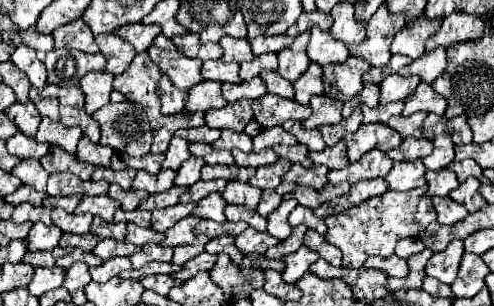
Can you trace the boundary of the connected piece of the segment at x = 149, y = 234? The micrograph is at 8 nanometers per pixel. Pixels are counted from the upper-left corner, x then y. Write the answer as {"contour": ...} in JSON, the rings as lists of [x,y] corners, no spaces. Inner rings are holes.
{"contour":[[[130,223],[124,241],[134,243],[134,245],[146,245],[146,243],[160,243],[162,239],[164,239],[164,233],[158,233],[154,229],[142,229],[142,227]]]}

